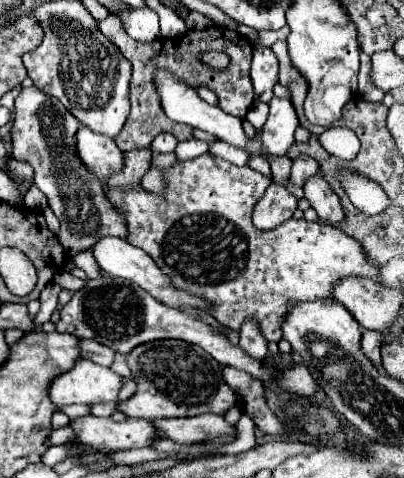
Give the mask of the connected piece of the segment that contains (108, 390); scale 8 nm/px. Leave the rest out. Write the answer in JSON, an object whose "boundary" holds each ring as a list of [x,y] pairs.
{"boundary":[[[80,358],[68,372],[50,382],[48,396],[60,408],[64,404],[114,402],[120,388],[122,378],[116,372]]]}

